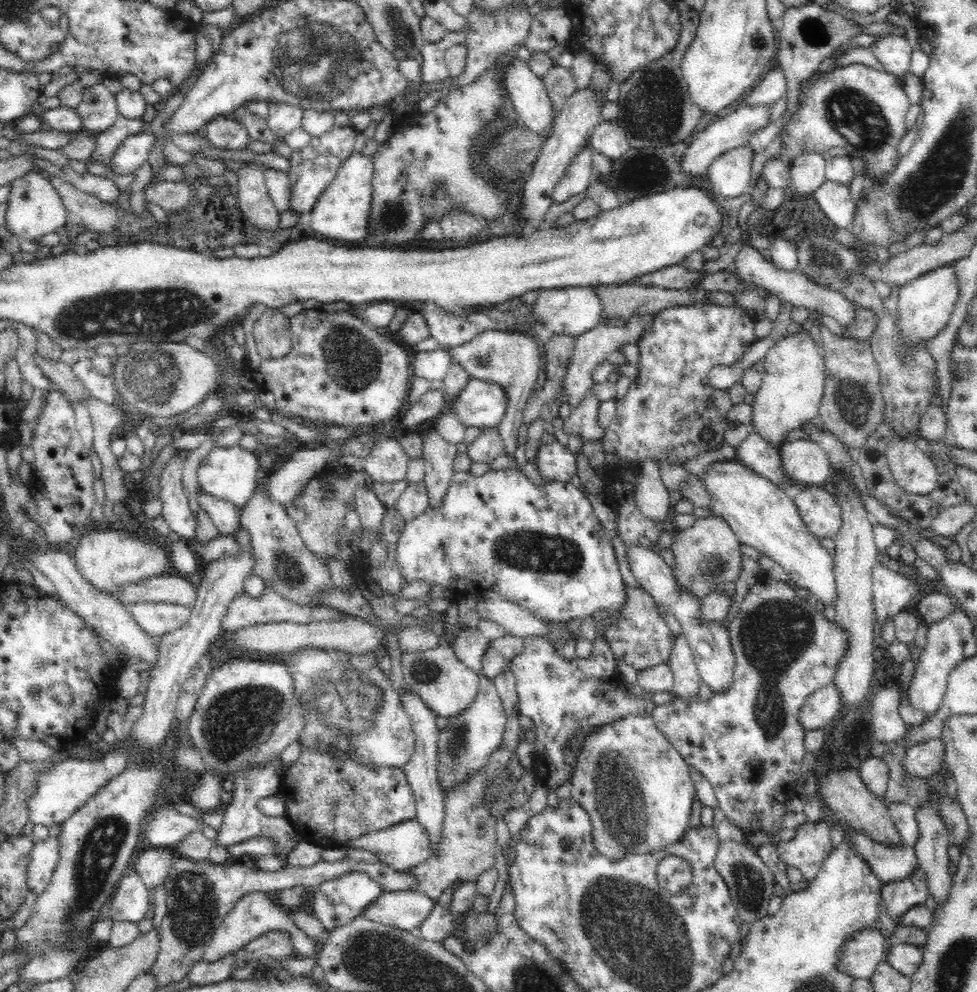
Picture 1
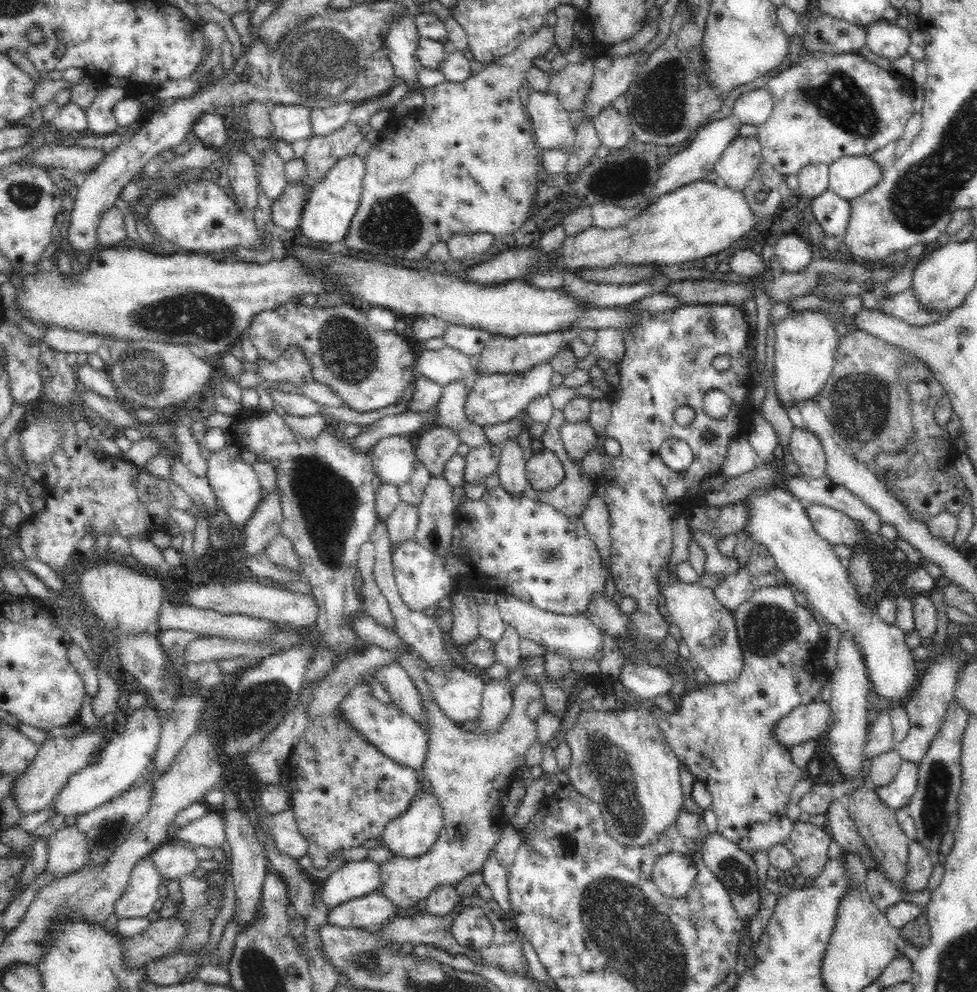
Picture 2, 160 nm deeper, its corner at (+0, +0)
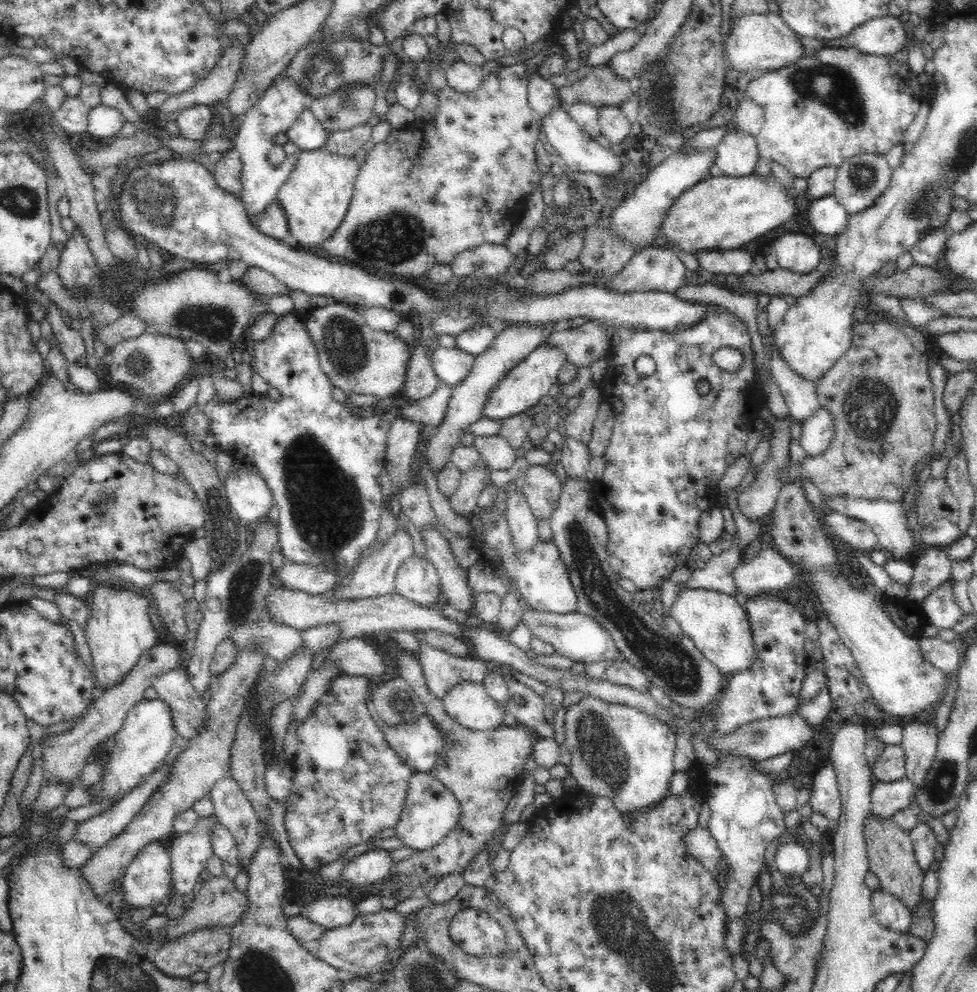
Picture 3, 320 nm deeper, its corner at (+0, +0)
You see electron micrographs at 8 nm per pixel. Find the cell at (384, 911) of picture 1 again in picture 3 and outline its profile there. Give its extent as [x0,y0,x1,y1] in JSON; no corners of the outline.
[299,896,356,930]

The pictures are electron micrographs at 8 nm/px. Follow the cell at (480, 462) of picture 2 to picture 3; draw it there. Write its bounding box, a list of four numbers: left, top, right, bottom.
[448,468,490,521]

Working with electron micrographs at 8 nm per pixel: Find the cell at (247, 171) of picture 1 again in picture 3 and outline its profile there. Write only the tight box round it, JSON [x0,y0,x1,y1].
[210,148,242,197]

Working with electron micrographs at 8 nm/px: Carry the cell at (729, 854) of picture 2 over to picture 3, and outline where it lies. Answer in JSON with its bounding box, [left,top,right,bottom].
[683,825,720,875]

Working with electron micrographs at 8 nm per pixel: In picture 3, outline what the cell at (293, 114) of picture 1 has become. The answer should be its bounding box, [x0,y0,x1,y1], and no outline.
[287,109,329,151]

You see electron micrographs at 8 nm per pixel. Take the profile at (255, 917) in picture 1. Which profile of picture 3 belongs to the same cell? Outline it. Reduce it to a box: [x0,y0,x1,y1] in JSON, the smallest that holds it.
[209,776,260,868]

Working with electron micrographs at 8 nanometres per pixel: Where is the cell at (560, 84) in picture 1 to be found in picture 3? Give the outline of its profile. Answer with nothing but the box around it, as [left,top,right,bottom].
[557,65,637,106]

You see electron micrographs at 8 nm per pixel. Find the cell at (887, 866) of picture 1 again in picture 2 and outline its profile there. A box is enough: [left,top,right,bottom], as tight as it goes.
[826,799,876,869]

